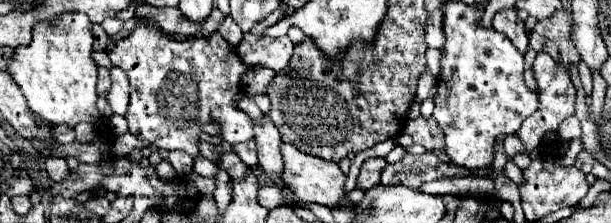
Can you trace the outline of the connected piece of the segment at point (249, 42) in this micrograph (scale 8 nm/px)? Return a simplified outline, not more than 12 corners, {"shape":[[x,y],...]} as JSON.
{"shape":[[243,34],[237,52],[247,64],[283,74],[293,58],[289,36]]}

